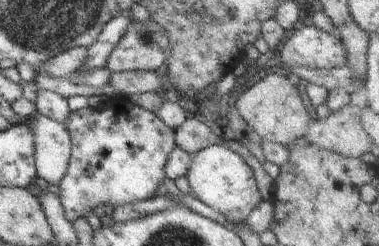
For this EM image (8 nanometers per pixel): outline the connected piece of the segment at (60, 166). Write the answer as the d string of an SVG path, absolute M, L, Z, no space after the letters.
M38 112L31 122L35 138L37 176L48 184L56 184L66 176L73 147L67 128L58 121Z

